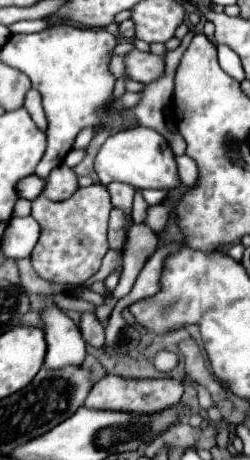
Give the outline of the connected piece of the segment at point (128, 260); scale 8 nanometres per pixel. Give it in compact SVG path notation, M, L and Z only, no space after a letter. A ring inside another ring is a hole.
M133 224L129 230L129 238L125 244L125 254L123 254L123 272L119 278L117 288L113 290L111 298L105 298L105 304L97 308L97 316L99 320L107 322L107 316L111 314L111 310L115 308L117 300L121 300L133 286L137 274L141 272L143 264L147 262L147 258L153 254L157 244L157 236L155 232L145 226L145 224Z

